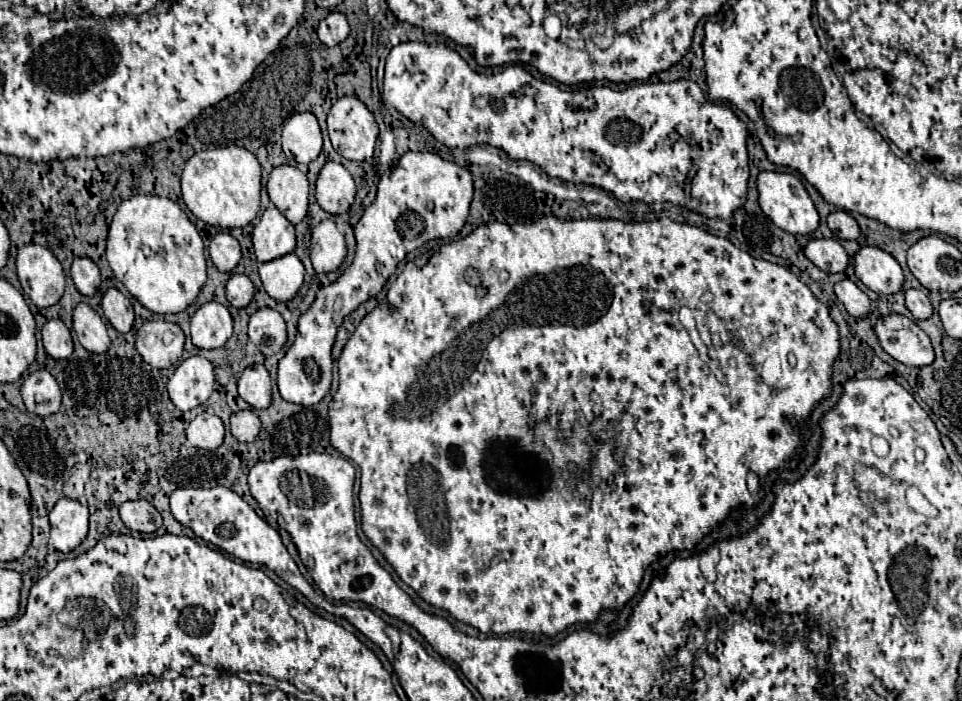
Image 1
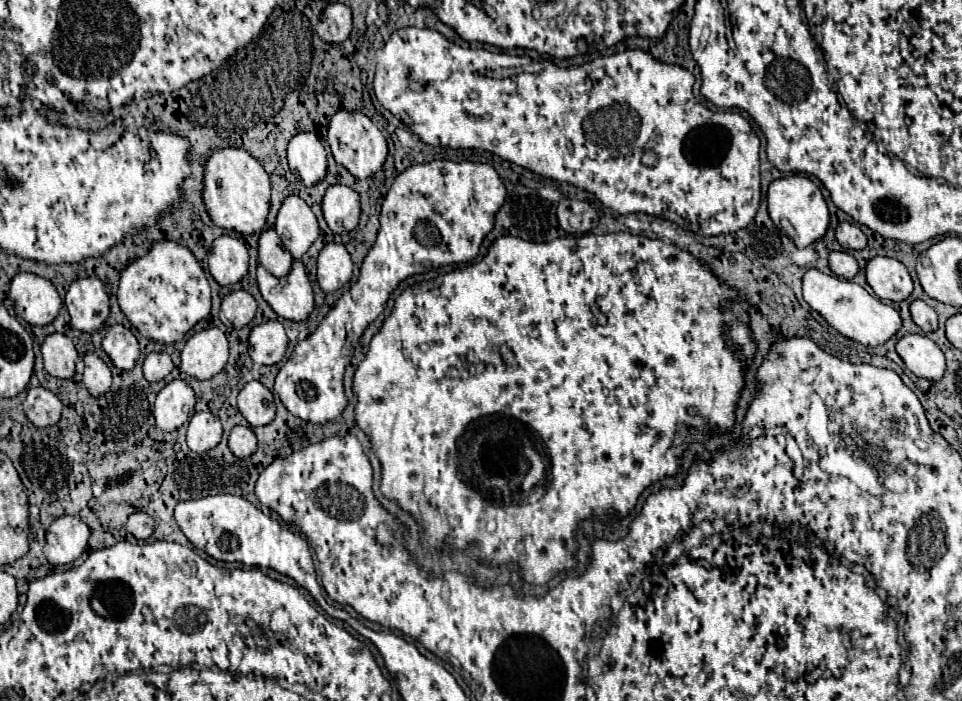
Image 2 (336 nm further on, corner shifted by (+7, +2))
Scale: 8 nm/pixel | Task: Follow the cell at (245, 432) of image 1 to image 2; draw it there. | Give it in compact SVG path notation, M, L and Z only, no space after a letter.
M234 426L228 436L228 446L236 458L250 458L258 448L256 434L250 426Z

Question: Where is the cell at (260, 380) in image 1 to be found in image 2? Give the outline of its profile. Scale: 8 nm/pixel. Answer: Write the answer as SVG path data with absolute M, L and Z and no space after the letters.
M248 382L238 394L240 414L248 420L250 426L266 426L276 416L276 404L272 392L260 382Z

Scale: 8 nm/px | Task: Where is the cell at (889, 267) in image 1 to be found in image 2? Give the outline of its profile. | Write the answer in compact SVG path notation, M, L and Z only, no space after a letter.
M874 258L866 266L866 280L882 300L902 302L906 300L912 290L912 278L906 266L894 258Z

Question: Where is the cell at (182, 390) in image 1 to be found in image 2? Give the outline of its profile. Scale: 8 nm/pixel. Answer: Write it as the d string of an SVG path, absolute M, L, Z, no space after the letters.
M172 380L166 384L154 402L154 418L156 426L162 432L174 432L178 430L194 412L196 396L192 388L184 380Z

